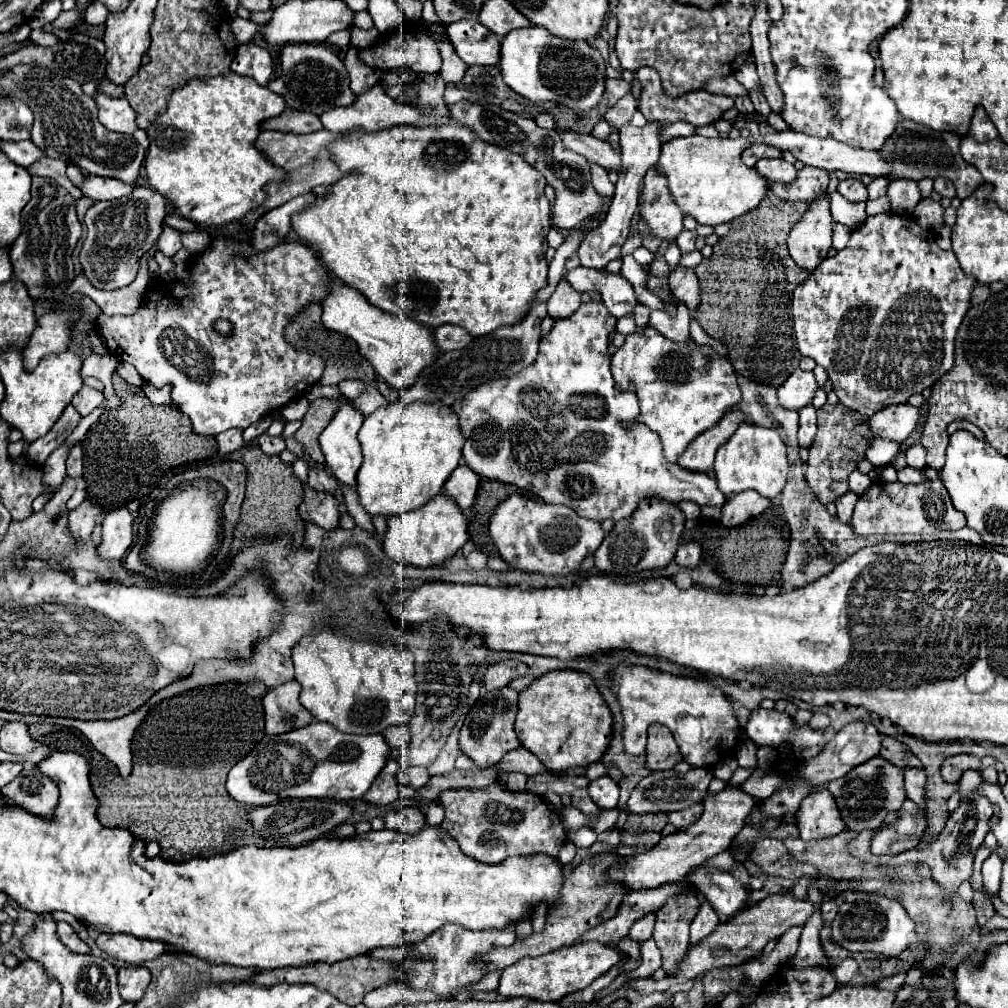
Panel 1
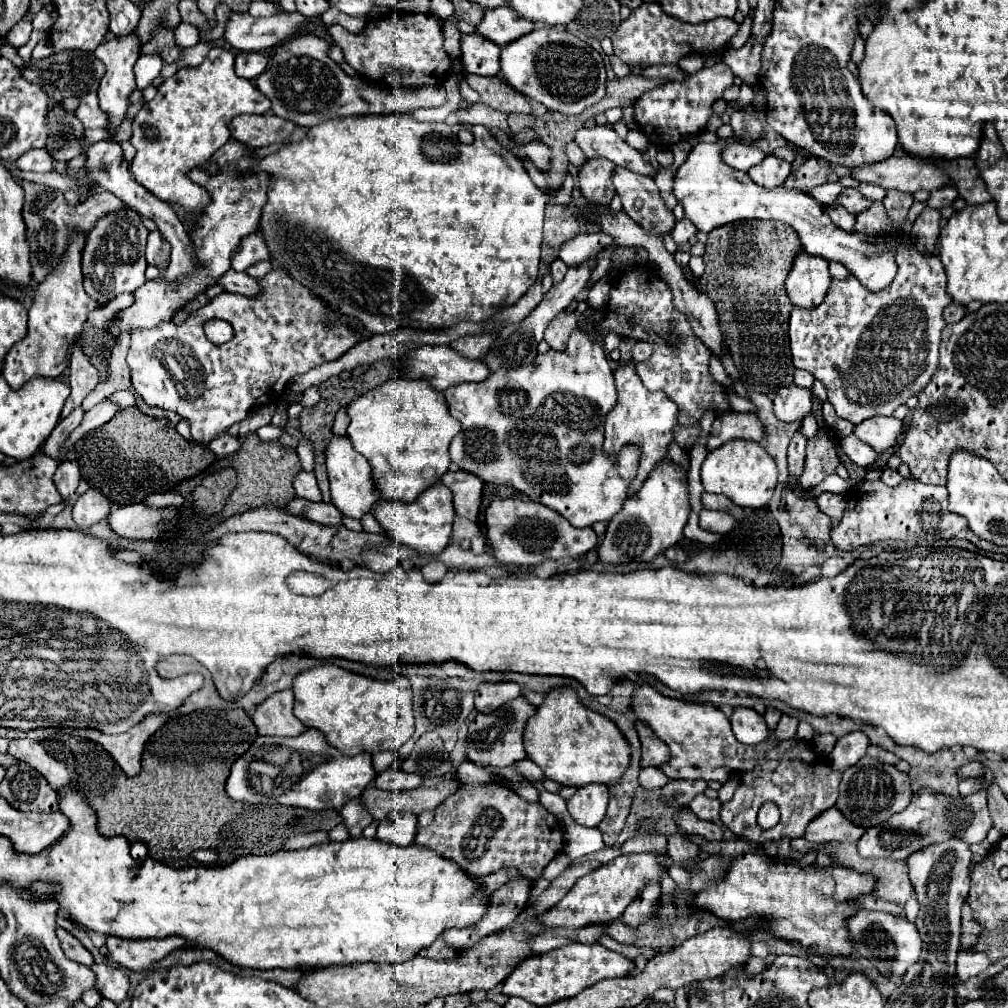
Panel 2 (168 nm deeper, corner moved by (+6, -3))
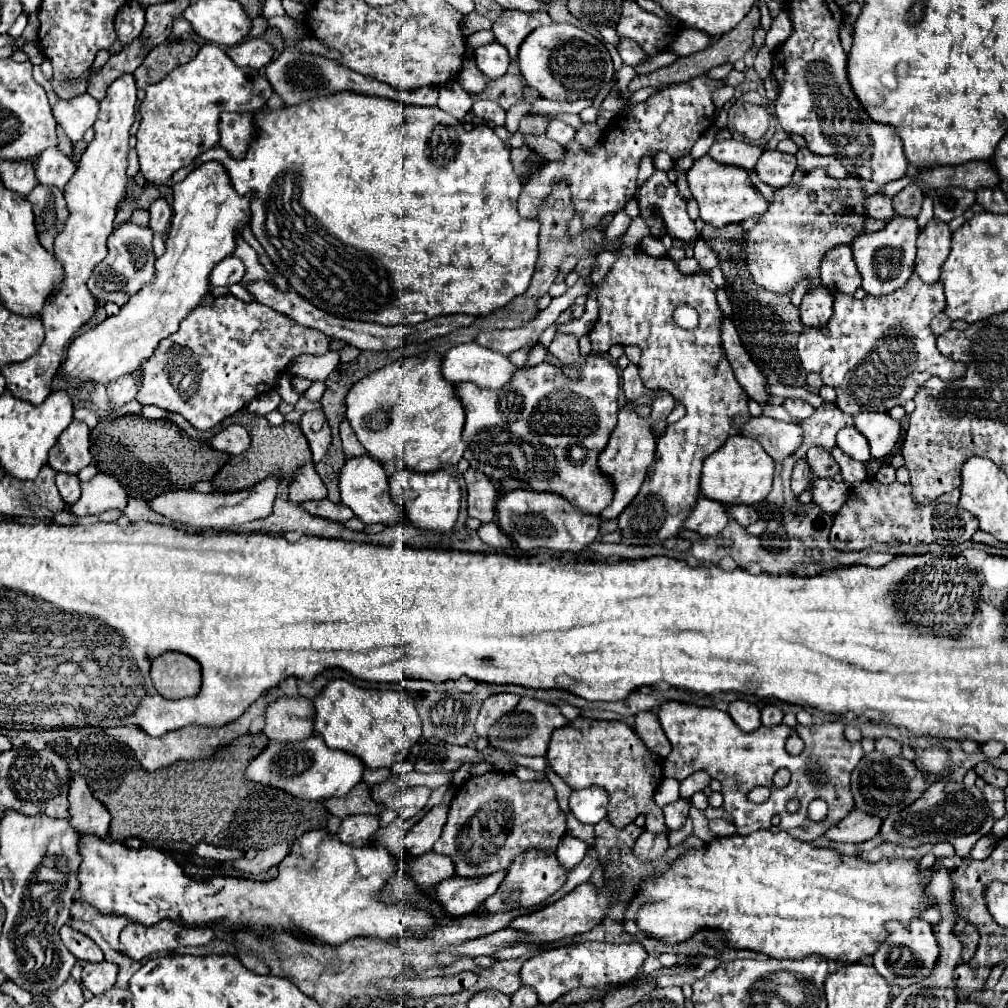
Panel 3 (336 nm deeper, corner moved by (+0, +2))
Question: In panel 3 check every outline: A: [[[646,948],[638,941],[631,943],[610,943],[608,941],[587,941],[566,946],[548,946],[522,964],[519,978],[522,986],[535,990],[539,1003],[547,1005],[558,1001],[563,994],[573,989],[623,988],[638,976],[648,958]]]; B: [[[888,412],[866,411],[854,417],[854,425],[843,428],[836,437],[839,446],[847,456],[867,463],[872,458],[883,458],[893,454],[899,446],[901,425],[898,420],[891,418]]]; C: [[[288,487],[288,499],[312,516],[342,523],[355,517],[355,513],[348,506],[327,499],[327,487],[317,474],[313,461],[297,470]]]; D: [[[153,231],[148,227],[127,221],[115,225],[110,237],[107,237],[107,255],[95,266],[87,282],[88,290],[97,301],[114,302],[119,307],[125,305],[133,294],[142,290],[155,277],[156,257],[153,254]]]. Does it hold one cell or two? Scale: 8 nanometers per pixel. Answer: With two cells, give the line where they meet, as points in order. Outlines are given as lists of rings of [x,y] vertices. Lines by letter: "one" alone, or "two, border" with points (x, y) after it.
A: one
B: two, border (854, 425), (866, 439), (872, 457)
C: two, border (326, 498), (306, 500), (297, 504)
D: one

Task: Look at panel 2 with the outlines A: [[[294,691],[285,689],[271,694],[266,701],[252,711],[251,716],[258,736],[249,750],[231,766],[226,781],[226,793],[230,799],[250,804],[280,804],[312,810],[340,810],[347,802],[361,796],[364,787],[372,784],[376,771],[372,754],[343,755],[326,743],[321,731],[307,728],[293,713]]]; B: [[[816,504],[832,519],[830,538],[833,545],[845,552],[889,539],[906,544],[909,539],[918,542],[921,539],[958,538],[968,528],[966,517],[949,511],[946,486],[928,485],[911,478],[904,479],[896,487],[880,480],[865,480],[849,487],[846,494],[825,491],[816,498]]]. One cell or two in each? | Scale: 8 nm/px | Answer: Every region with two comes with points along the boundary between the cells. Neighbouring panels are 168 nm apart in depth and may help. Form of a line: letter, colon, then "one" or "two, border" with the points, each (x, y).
A: two, border (308, 728), (296, 736), (258, 736)
B: two, border (844, 494), (844, 510), (840, 518), (833, 523)

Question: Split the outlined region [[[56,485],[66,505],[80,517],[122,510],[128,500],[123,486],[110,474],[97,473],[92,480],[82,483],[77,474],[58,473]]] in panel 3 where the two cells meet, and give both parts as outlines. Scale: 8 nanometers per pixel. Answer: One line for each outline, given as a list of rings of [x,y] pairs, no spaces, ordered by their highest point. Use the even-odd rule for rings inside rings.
[[[58,473],[56,474],[56,485],[66,505],[74,505],[81,496],[81,480],[77,474]]]
[[[97,473],[92,480],[81,483],[81,496],[70,508],[75,515],[86,517],[122,510],[127,500],[125,489],[115,478],[110,474]]]

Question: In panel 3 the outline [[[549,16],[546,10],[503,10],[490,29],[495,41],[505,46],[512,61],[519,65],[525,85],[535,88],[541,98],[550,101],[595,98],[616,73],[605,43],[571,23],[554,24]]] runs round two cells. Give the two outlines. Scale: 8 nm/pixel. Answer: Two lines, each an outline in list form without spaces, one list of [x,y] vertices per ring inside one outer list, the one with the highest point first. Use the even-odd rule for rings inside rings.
[[[503,10],[492,28],[495,41],[507,48],[512,61],[516,61],[523,40],[540,26],[549,25],[552,19],[546,10],[523,12],[522,10]]]
[[[551,23],[543,25],[531,32],[519,48],[516,62],[521,77],[527,87],[535,88],[541,98],[550,101],[577,101],[593,99],[601,88],[613,81],[615,69],[605,43],[595,36],[571,23]]]

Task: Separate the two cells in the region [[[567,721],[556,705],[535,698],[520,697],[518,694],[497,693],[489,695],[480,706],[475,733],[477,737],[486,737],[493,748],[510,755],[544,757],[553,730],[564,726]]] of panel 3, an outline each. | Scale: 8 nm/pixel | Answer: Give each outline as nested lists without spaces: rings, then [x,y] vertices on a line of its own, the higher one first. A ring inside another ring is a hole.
[[[497,693],[489,695],[478,710],[476,718],[475,733],[477,737],[486,737],[491,725],[498,721],[504,714],[515,709],[520,696],[513,693]]]
[[[520,697],[512,712],[504,714],[491,725],[486,738],[493,748],[508,752],[510,755],[544,757],[553,730],[564,726],[567,721],[556,705],[535,698]]]

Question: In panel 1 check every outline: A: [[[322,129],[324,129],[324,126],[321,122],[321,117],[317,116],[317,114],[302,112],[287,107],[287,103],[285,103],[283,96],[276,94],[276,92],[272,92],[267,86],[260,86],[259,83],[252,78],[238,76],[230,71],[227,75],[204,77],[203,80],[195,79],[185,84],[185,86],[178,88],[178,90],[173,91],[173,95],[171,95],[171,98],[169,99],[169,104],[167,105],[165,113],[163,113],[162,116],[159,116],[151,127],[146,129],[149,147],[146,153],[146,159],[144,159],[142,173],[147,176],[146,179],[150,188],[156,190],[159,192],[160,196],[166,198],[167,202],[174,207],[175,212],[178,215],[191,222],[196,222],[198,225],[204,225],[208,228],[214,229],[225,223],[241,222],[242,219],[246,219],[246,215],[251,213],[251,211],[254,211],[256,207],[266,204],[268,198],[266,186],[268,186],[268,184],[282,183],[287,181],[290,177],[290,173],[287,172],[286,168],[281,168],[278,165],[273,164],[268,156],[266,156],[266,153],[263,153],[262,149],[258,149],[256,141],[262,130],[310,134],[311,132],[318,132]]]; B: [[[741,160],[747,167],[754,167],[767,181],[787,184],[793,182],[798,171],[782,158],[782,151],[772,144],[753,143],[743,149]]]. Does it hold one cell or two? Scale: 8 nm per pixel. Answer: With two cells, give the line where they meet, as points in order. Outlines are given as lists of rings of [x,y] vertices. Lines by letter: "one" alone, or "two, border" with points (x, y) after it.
A: two, border (286, 106), (277, 115), (265, 119), (261, 123), (262, 129)
B: two, border (781, 157), (762, 157), (754, 166)

